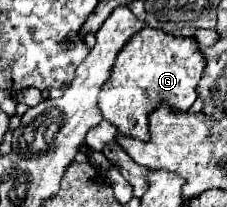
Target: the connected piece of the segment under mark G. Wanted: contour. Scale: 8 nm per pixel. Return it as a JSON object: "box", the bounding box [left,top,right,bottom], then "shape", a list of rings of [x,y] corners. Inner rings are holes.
{"box":[99,28,207,140],"shape":[[[143,28],[123,50],[117,54],[111,78],[105,82],[99,94],[99,108],[103,118],[117,126],[119,134],[133,136],[137,140],[149,140],[147,116],[159,102],[167,102],[175,110],[189,110],[197,100],[197,84],[203,76],[207,60],[199,52],[195,38],[171,36],[163,30]]]}

